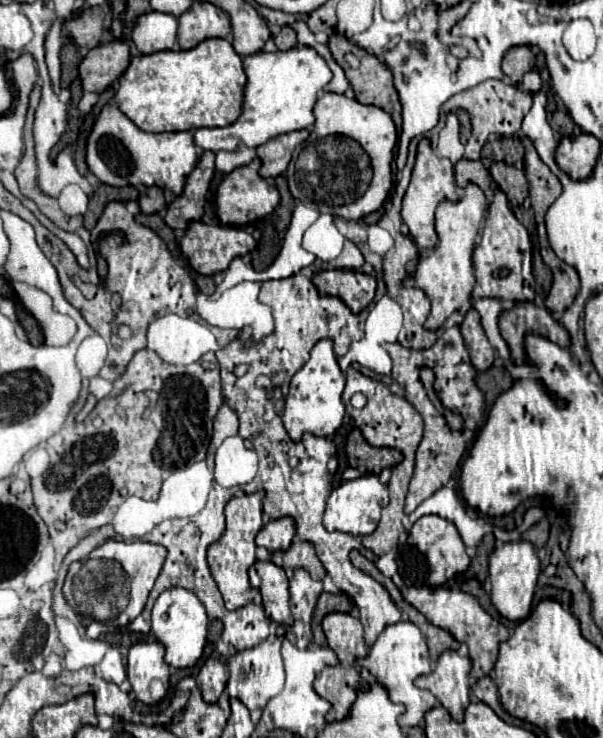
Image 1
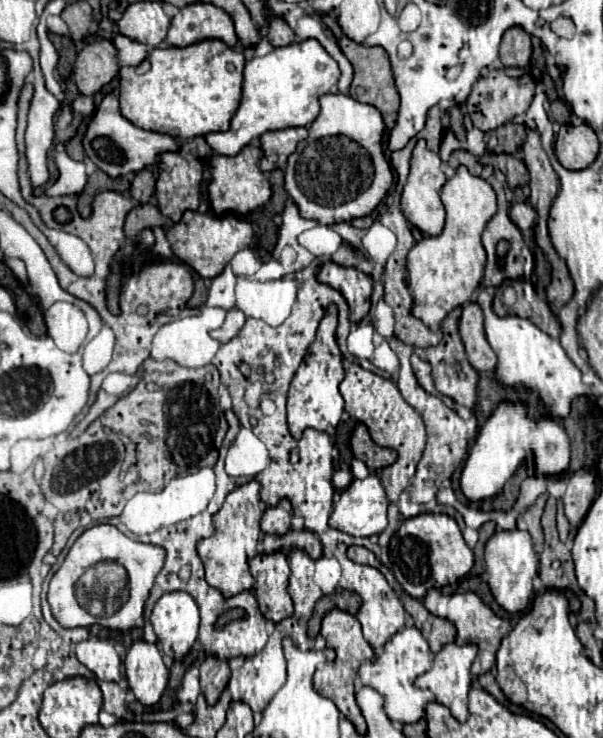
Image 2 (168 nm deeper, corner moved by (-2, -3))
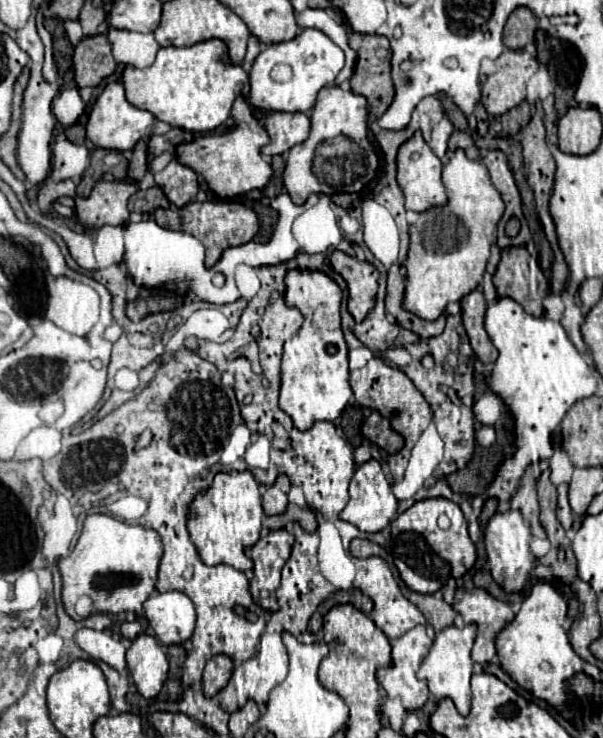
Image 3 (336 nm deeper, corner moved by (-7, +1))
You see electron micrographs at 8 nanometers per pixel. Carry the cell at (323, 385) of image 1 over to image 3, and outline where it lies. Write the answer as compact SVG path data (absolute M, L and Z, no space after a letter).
M293 268L285 274L285 302L303 314L299 332L285 342L281 360L279 408L291 416L299 430L309 430L319 420L335 420L353 396L349 386L347 344L341 332L341 288L321 270Z

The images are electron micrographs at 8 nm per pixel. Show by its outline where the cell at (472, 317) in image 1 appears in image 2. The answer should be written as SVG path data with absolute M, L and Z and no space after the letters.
M468 302L462 306L462 316L460 316L460 336L466 346L466 354L470 364L478 372L488 372L494 370L496 366L496 354L490 348L484 326L482 326L482 310L478 304Z

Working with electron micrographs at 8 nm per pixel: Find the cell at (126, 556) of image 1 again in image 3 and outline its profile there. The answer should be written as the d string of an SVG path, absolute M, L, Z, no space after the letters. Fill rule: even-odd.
M89 514L83 522L83 530L73 552L69 552L65 558L59 558L59 570L63 576L63 604L67 614L79 620L75 604L81 596L91 596L97 612L141 614L143 602L155 592L157 568L161 556L163 556L163 546L155 530L133 526L107 514ZM107 574L131 580L121 582L117 586L103 586L101 578Z

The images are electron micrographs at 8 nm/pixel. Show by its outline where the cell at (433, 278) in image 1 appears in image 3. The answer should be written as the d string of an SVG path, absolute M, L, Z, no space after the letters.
M461 148L453 152L447 164L443 164L443 184L447 190L447 210L451 210L455 218L463 218L463 222L467 222L467 242L463 242L459 250L451 250L451 254L427 254L427 250L423 250L423 222L419 222L419 226L409 226L409 252L403 262L403 308L423 320L437 320L449 302L459 302L479 286L489 260L489 248L495 242L497 222L505 208L501 194L489 180L485 164L481 160L469 160Z

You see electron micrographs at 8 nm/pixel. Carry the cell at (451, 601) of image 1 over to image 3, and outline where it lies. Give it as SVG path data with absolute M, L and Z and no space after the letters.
M473 588L461 602L455 602L453 608L463 616L465 624L477 624L477 638L471 650L473 662L491 662L491 658L495 656L497 632L515 618L509 604L493 598L483 588Z

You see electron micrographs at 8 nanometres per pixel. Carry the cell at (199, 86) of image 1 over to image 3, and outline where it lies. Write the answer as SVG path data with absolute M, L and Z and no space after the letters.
M215 38L187 48L159 48L151 66L143 70L125 66L123 84L127 100L133 106L151 112L155 118L171 126L179 126L189 132L209 132L227 122L233 100L247 92L249 76L241 66L233 66L229 62L227 46Z

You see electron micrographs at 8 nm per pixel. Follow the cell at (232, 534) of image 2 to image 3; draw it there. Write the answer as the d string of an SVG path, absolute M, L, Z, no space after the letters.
M249 470L245 472L217 472L213 484L207 490L201 490L191 500L191 510L187 518L189 536L199 552L199 558L207 566L229 564L237 570L251 570L253 562L245 554L247 546L253 546L259 540L261 532L261 492Z

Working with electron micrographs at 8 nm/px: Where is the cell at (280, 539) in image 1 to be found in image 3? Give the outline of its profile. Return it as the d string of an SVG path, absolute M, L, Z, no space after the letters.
M281 474L273 486L267 486L263 492L263 510L265 514L281 514L287 506L287 492L289 492L289 478Z

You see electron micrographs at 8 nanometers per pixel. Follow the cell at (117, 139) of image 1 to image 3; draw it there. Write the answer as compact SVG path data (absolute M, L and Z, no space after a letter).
M111 82L105 86L105 90L97 96L89 120L87 120L87 138L97 146L97 148L111 148L111 150L131 150L139 140L149 138L153 130L153 114L147 110L139 110L131 106L125 98L125 88L119 82Z

